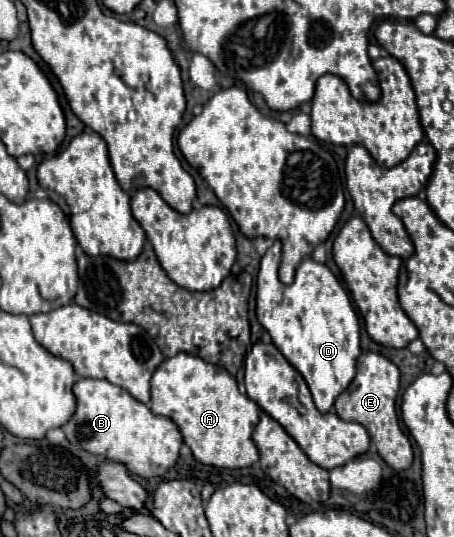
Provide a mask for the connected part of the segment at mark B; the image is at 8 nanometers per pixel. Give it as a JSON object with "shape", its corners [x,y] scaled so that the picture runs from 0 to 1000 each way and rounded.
{"shape":[[[174,706],[161,721],[170,765],[139,791],[148,818],[174,825],[187,840],[271,862],[293,885],[346,888],[377,873],[394,855],[403,825],[394,795],[359,773],[341,773],[319,750],[293,743],[275,724],[231,706]]]}

